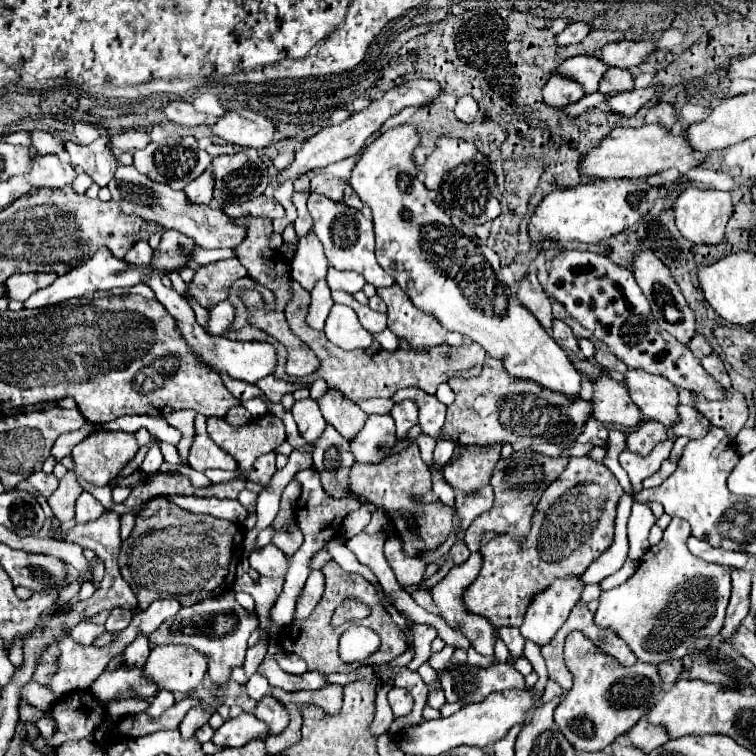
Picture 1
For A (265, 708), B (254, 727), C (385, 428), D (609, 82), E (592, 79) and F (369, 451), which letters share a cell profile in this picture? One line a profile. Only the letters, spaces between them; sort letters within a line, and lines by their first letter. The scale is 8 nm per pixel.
A
B
C F
D
E

